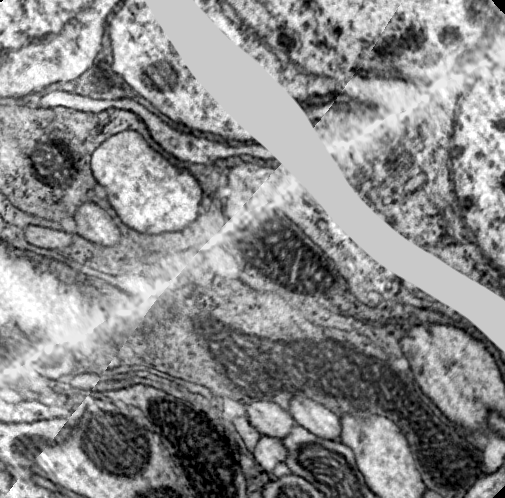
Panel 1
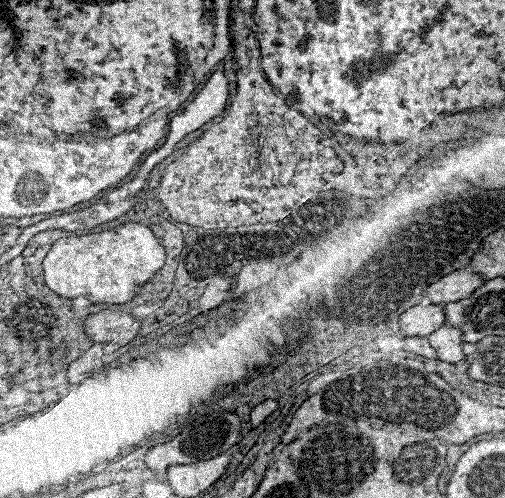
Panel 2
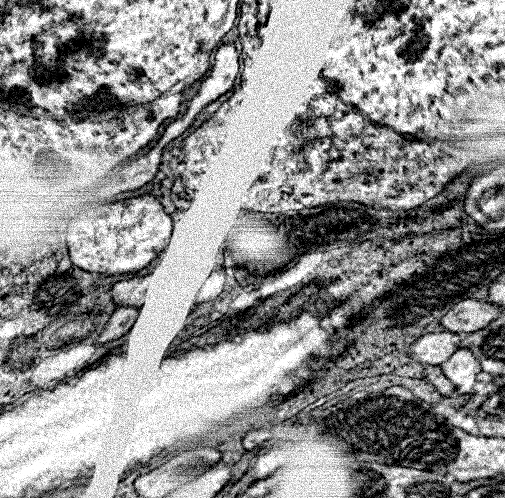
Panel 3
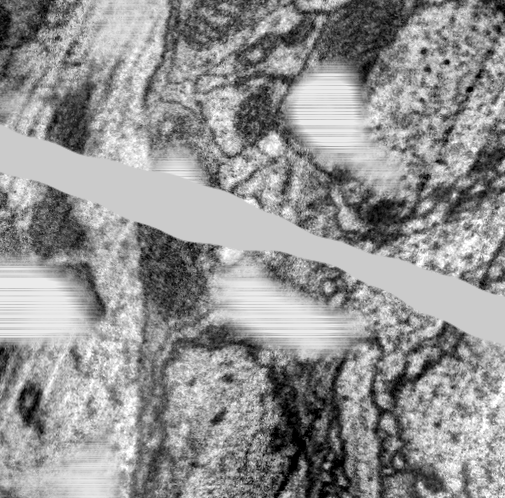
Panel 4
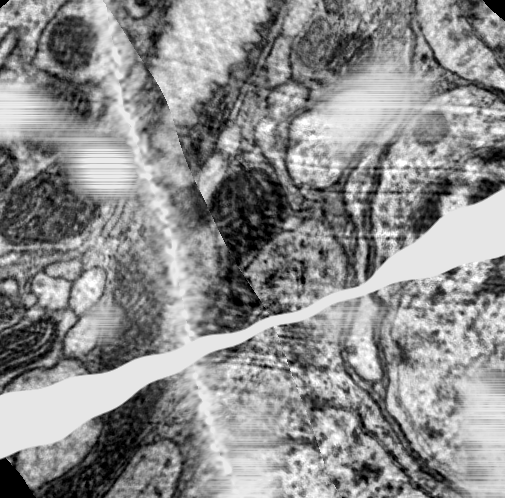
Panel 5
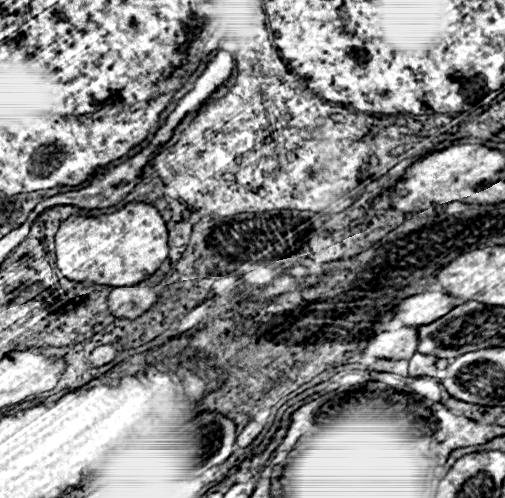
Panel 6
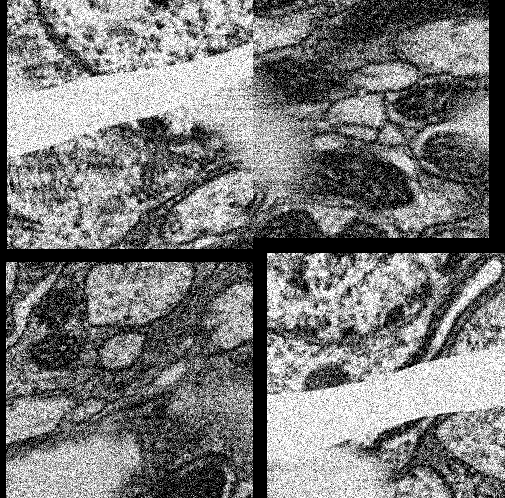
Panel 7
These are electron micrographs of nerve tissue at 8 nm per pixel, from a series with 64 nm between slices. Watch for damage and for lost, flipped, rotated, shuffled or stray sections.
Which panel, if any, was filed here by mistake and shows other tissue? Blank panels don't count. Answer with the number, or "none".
4

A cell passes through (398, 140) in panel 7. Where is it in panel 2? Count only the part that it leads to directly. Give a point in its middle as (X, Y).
(447, 340)

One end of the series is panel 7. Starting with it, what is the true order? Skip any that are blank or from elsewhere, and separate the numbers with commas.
7, 6, 1, 2, 5, 3

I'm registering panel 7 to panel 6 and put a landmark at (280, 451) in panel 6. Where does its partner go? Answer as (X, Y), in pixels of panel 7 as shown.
(253, 220)

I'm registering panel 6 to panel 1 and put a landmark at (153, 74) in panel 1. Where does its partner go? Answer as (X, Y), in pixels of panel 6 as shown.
(38, 171)

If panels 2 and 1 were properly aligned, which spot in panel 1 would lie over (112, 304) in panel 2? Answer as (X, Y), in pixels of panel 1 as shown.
(120, 219)

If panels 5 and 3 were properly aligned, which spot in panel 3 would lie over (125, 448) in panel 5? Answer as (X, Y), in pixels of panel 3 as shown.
(496, 239)

